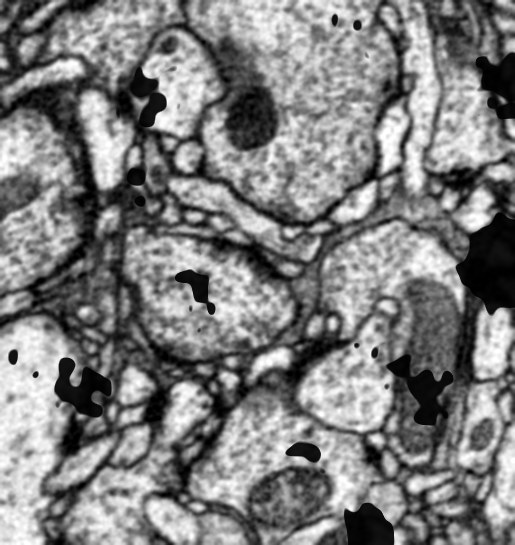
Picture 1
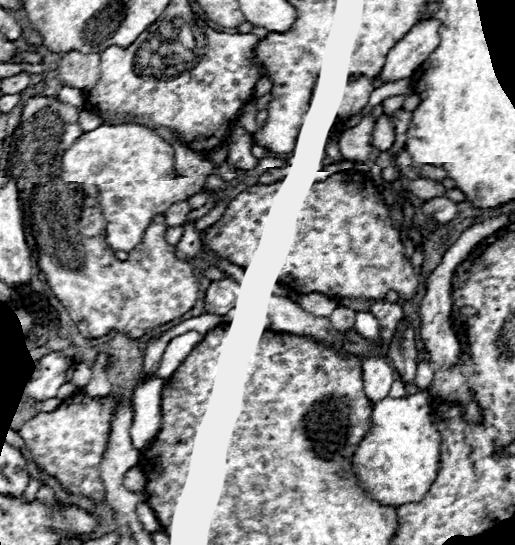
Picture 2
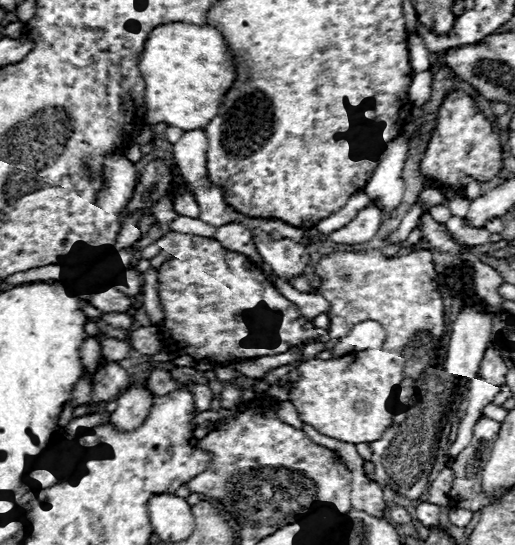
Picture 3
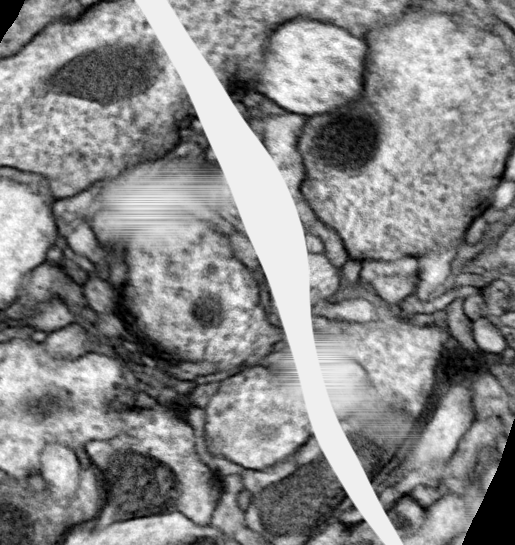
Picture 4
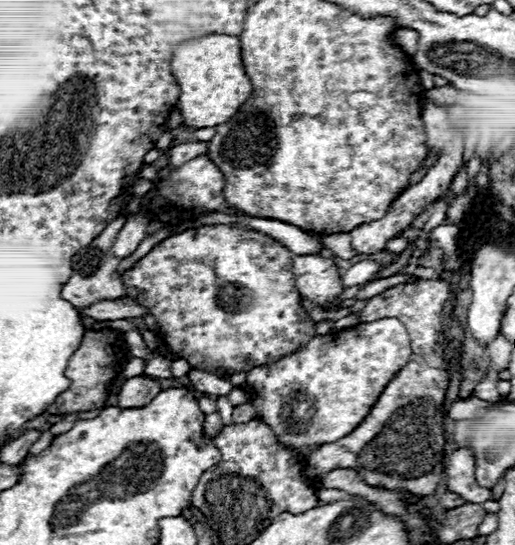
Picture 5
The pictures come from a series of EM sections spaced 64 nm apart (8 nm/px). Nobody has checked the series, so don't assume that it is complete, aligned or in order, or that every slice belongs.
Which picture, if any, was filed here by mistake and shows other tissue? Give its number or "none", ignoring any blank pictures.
none

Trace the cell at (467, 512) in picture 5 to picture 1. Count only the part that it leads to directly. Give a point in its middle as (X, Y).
(462, 536)

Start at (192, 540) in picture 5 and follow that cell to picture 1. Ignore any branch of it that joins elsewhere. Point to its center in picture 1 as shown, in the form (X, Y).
(169, 519)

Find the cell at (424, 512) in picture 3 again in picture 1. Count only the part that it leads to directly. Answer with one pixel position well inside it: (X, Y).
(447, 493)

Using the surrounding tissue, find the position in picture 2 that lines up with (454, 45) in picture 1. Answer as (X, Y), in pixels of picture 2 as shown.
(89, 520)

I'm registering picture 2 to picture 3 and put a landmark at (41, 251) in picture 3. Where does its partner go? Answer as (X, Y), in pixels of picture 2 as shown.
(514, 239)

